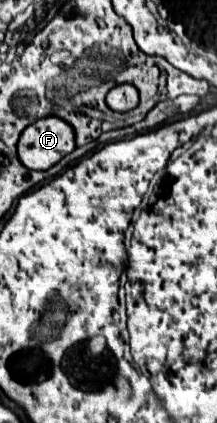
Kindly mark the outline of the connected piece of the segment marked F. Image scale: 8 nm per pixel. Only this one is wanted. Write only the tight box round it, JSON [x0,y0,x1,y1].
[18,116,74,170]

